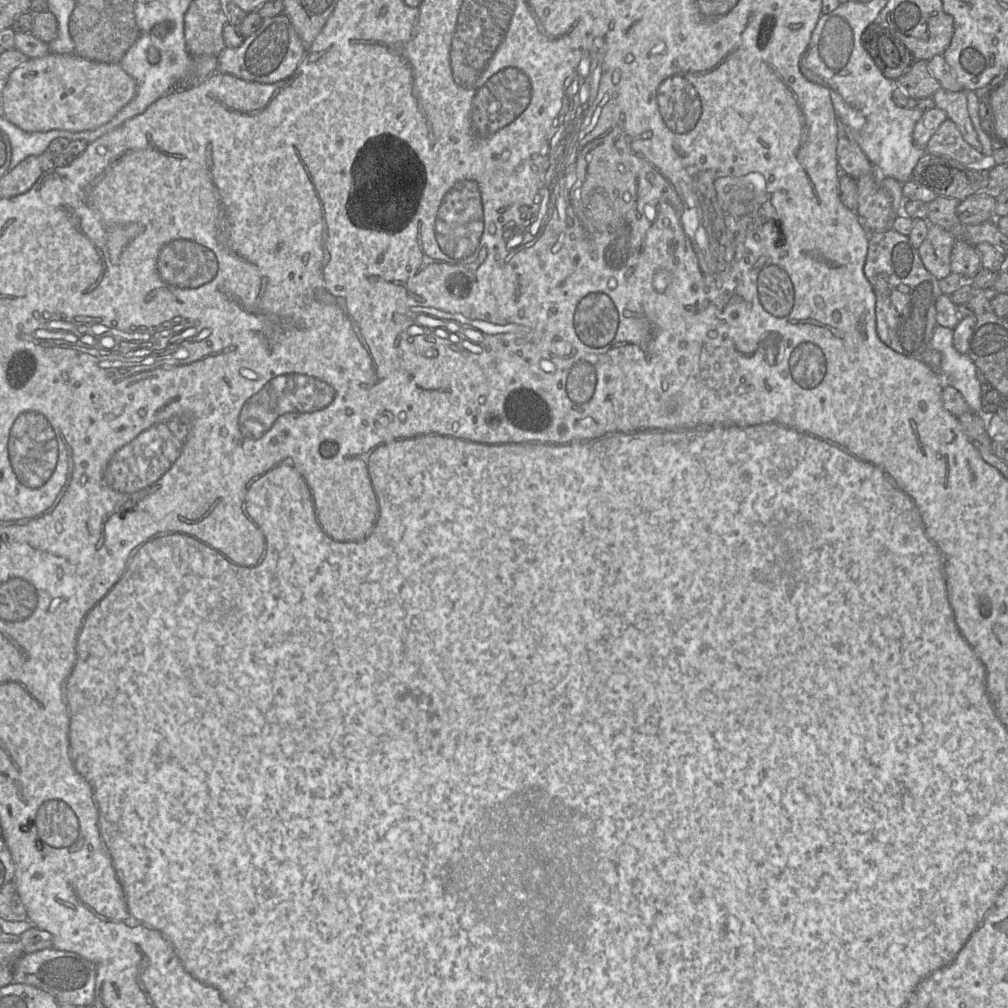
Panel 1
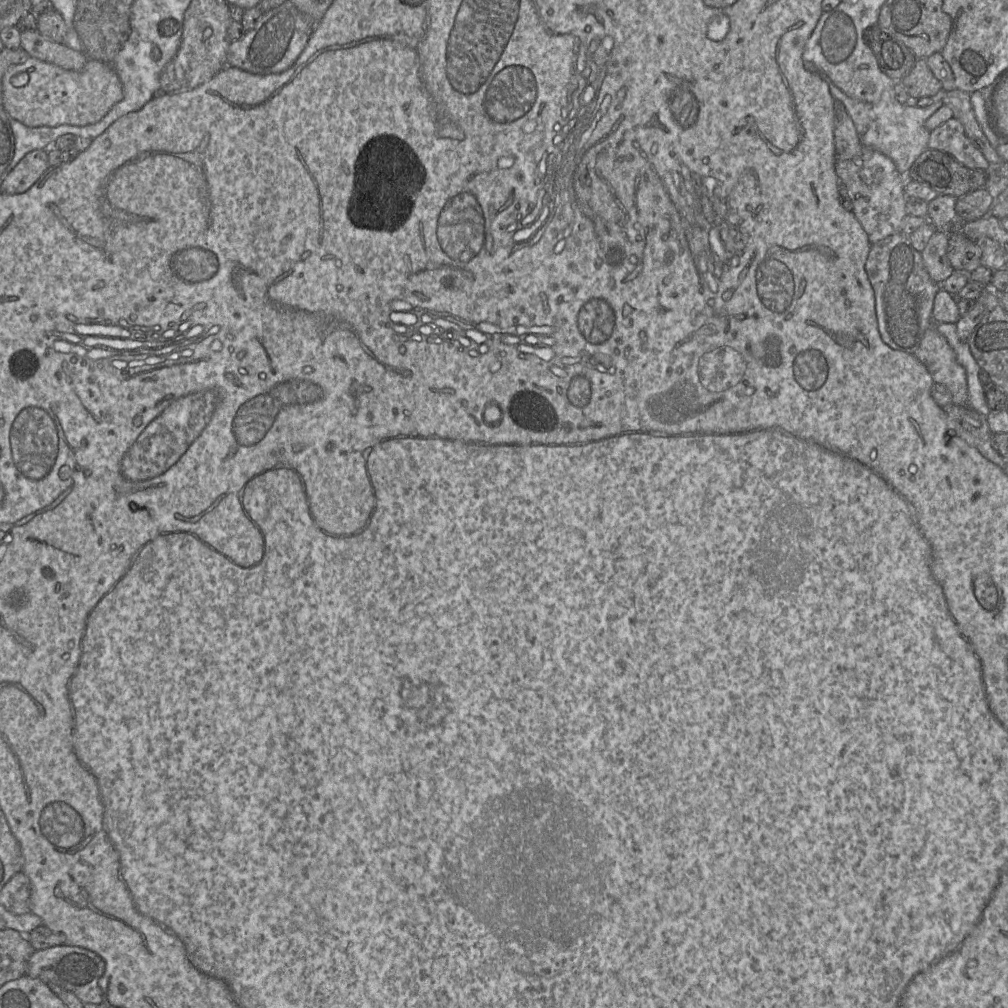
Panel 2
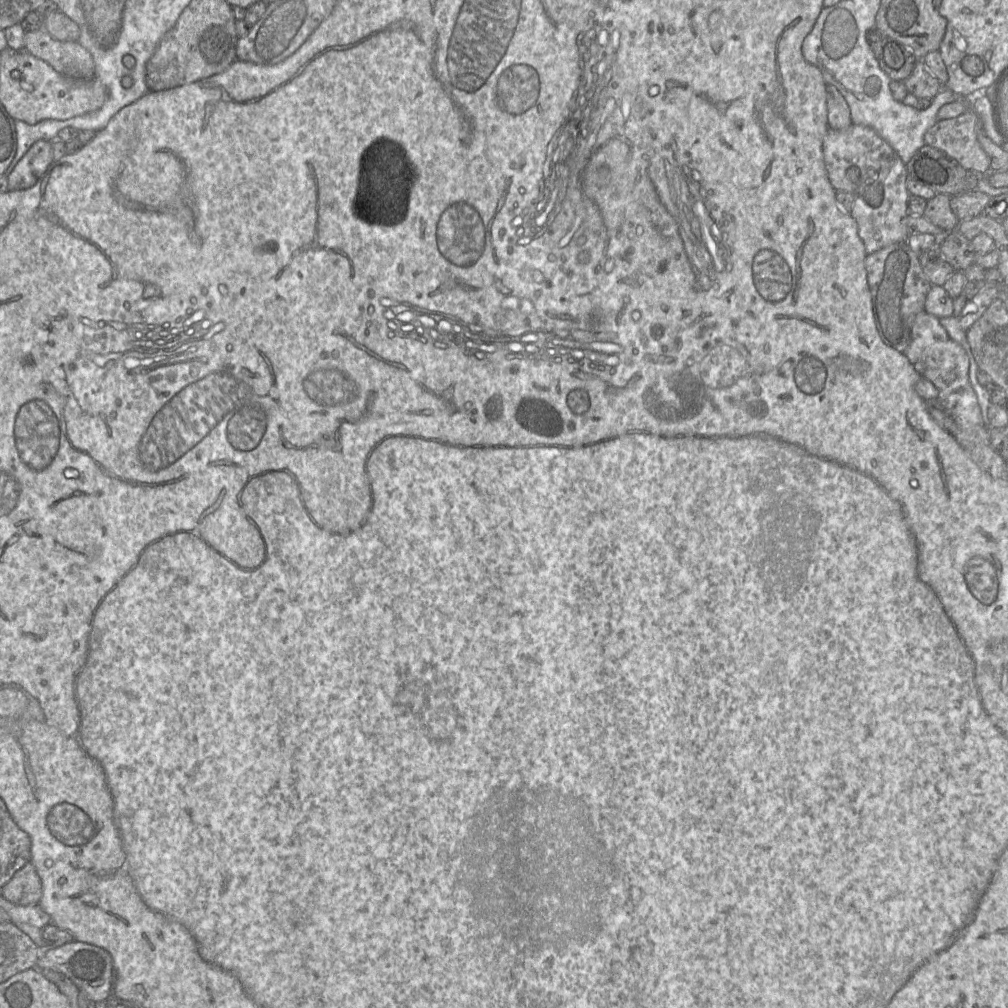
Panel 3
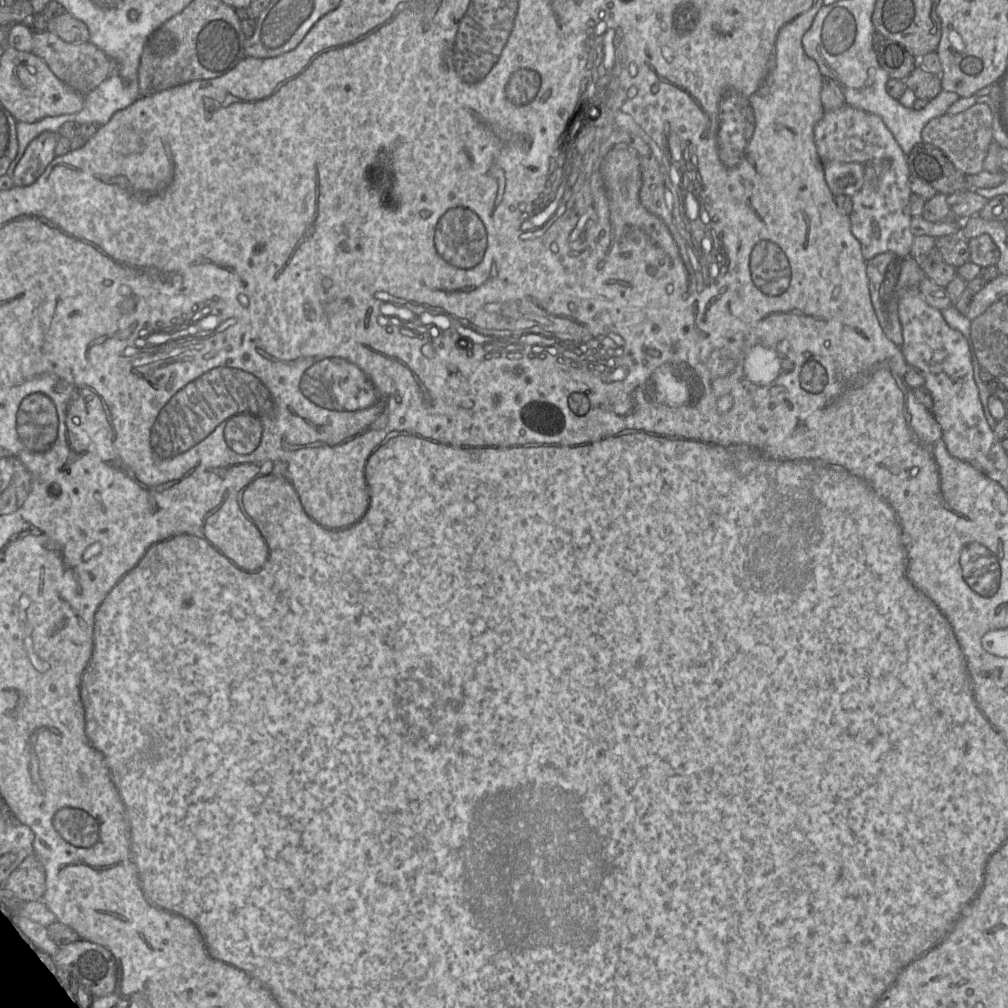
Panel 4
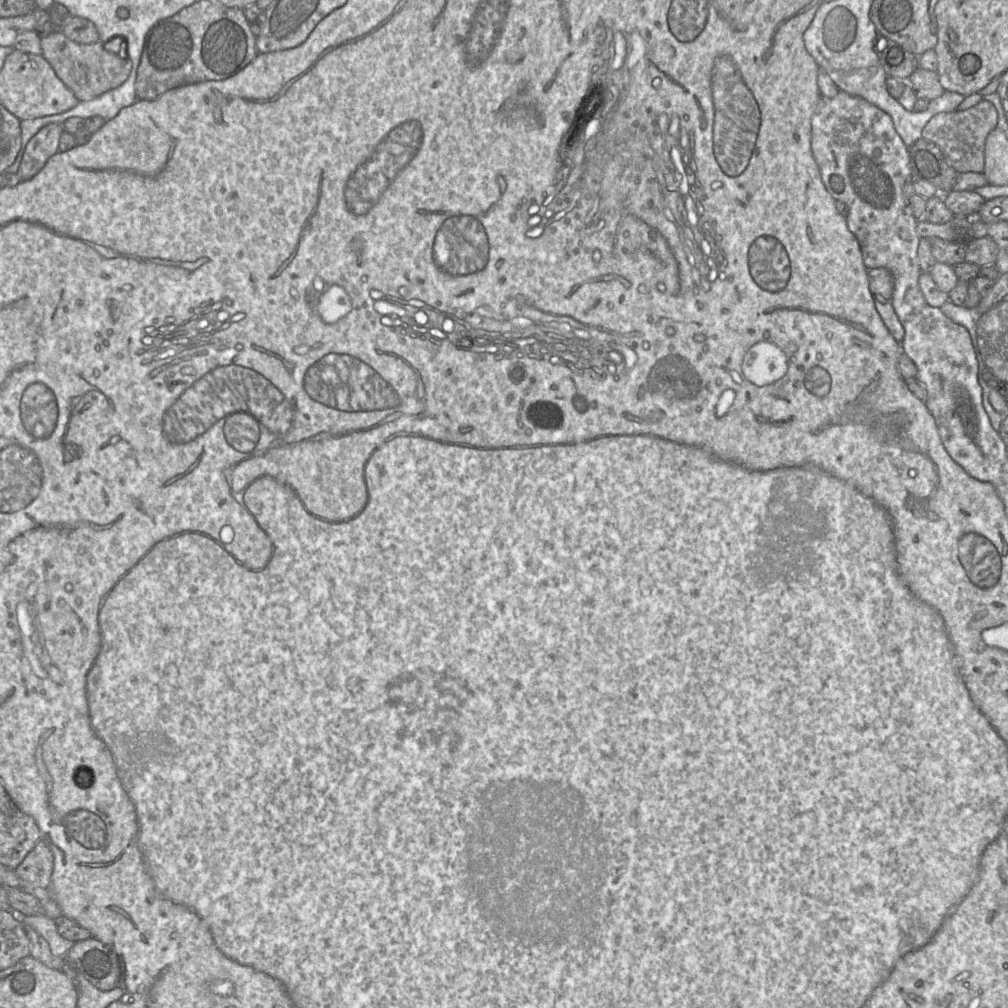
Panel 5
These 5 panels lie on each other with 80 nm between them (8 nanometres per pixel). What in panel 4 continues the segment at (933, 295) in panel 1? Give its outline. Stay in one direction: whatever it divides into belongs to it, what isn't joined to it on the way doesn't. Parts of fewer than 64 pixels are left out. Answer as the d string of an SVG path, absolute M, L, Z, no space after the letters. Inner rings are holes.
M884 252L868 260L866 265L871 301L879 324L887 338L901 348L903 333L898 315L899 300L908 289L918 288L926 275L910 254L901 256L893 252Z

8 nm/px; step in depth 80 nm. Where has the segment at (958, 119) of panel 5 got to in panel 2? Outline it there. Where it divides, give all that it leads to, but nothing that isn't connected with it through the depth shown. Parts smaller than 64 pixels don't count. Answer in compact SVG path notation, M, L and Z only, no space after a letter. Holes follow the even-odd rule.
M954 117L930 132L928 148L945 151L972 169L992 168L983 153L967 137L962 123Z

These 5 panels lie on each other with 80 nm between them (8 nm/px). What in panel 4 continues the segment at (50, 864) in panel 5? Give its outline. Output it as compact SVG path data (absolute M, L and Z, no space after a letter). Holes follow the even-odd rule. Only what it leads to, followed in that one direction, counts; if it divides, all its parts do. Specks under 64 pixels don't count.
M34 854L27 856L7 880L11 891L23 901L42 900L46 875L42 862Z

